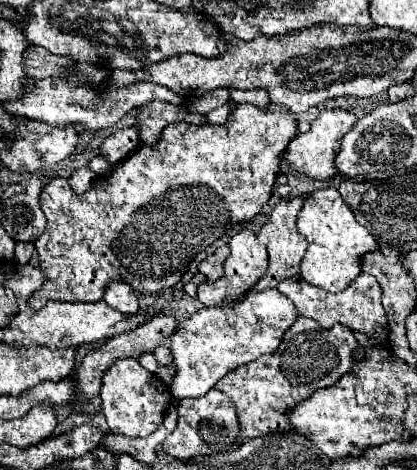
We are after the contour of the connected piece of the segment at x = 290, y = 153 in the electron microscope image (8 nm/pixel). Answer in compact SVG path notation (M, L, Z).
M335 109L335 111L321 111L319 117L311 123L311 129L307 133L299 133L289 147L285 149L285 153L281 157L285 157L287 167L295 169L297 173L309 177L309 179L317 179L317 181L327 181L333 179L335 175L335 157L339 153L341 147L341 139L343 135L353 127L353 123L357 121L357 117L351 111L343 111L343 109Z

